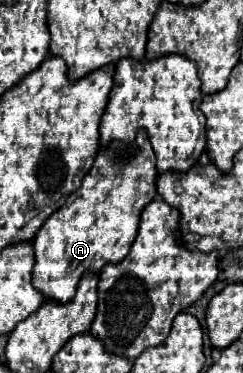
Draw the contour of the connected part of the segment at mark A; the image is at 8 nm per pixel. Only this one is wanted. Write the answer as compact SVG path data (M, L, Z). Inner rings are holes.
M145 130L137 134L137 144L141 150L129 158L121 158L119 150L101 150L81 188L35 234L33 286L45 300L69 302L85 274L99 274L105 264L117 264L129 254L137 236L141 210L157 198L155 152L147 142Z

